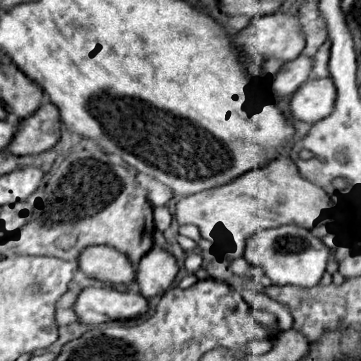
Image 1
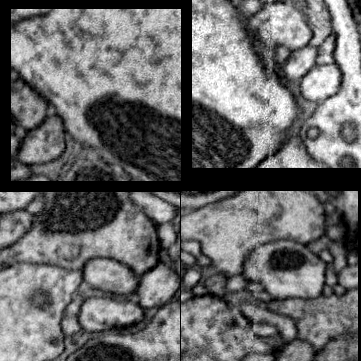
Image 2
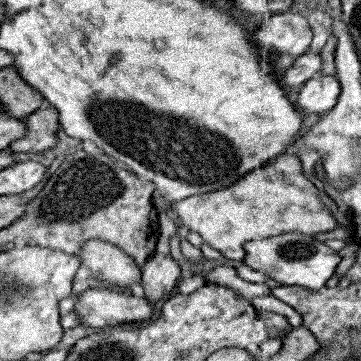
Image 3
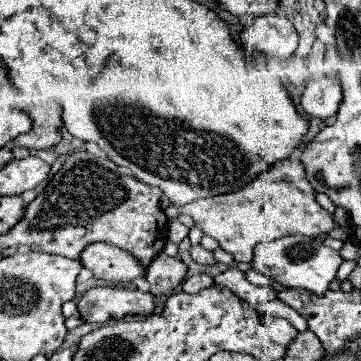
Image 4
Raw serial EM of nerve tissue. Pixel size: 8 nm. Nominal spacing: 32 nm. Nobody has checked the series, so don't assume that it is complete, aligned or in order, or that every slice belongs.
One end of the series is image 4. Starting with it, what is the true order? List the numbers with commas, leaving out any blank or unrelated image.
4, 3, 1, 2

